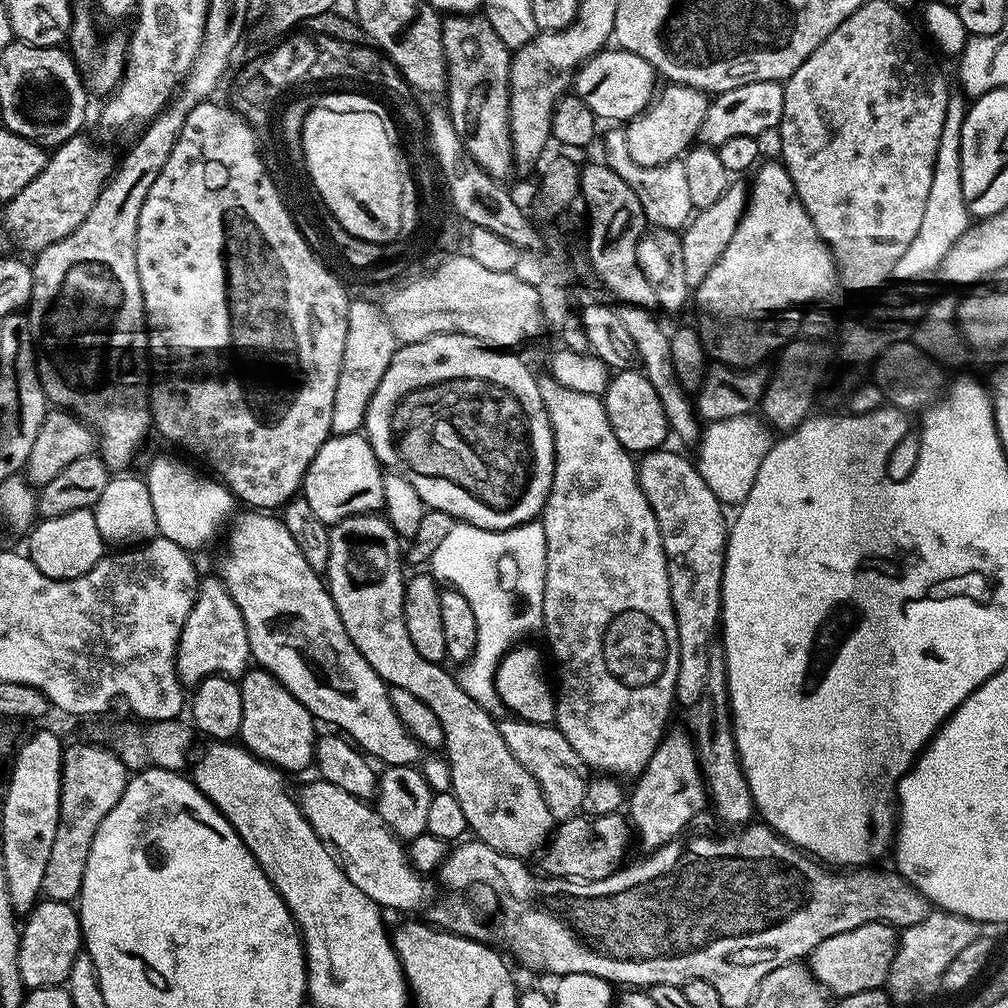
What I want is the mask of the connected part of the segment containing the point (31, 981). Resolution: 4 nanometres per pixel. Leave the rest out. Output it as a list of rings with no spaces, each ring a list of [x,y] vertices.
[[[44,898],[27,913],[25,920],[28,921],[23,921],[18,950],[18,970],[25,989],[63,985],[70,974],[70,966],[74,966],[74,958],[82,951],[77,909],[69,901]]]

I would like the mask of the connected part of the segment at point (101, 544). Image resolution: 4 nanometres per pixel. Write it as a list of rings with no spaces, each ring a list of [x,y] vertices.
[[[93,509],[70,510],[70,514],[58,514],[41,519],[27,533],[28,548],[26,555],[38,566],[46,578],[55,580],[73,580],[86,570],[90,570],[106,554],[106,543],[98,532]]]

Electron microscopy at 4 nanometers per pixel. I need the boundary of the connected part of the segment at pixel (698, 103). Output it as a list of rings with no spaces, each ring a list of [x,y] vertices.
[[[665,83],[655,93],[655,99],[649,107],[626,124],[630,156],[634,158],[634,162],[640,166],[657,167],[659,164],[681,159],[699,137],[709,103],[709,93],[701,88]]]

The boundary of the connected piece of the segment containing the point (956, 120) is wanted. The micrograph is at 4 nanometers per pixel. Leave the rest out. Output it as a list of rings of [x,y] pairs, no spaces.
[[[949,95],[948,109],[946,110],[946,126],[943,127],[944,137],[939,146],[939,154],[936,159],[936,174],[930,188],[930,198],[926,206],[926,215],[922,220],[922,227],[918,230],[914,242],[910,242],[906,254],[894,266],[893,277],[900,280],[920,280],[939,269],[940,264],[950,254],[950,248],[958,238],[970,226],[970,213],[968,203],[964,200],[963,178],[960,169],[960,139],[962,138],[962,126],[966,111],[966,100],[963,95]]]

